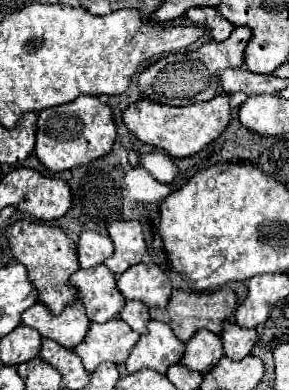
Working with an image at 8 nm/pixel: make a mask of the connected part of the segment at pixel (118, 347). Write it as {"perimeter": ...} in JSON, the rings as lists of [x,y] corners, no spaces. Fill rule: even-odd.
{"perimeter":[[[120,318],[104,324],[92,322],[86,338],[74,348],[74,352],[82,358],[84,368],[88,372],[94,372],[102,362],[126,362],[138,338],[140,336],[130,330],[130,326],[126,326],[126,322]]]}

